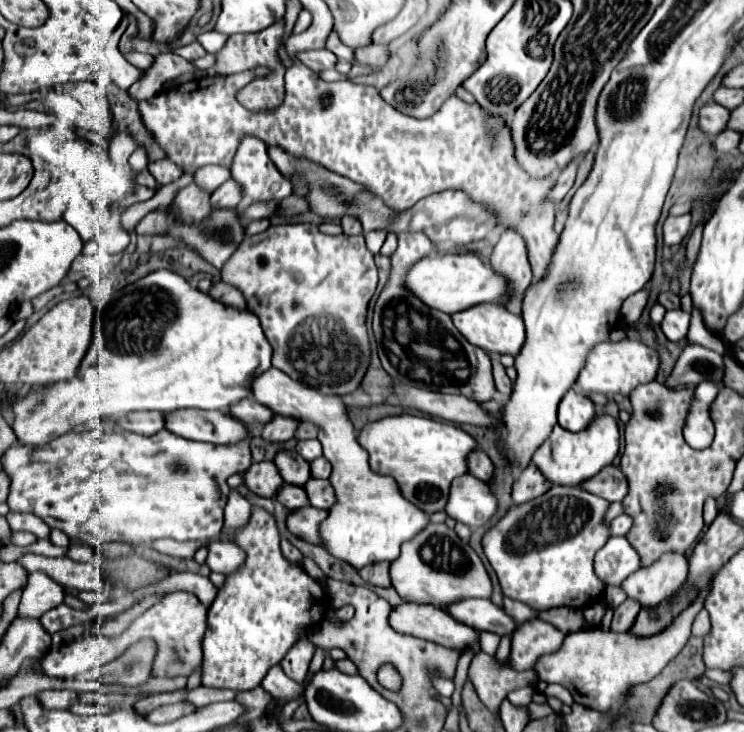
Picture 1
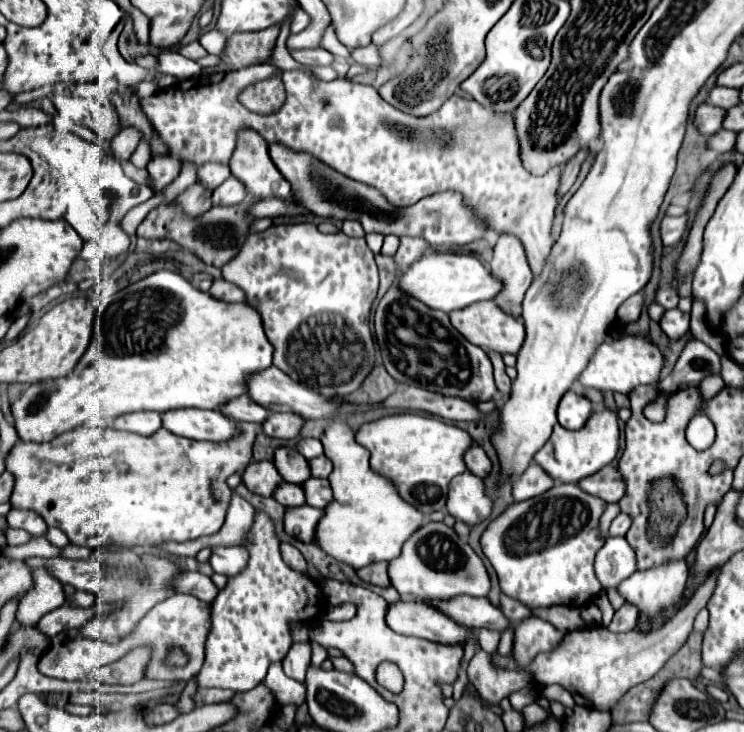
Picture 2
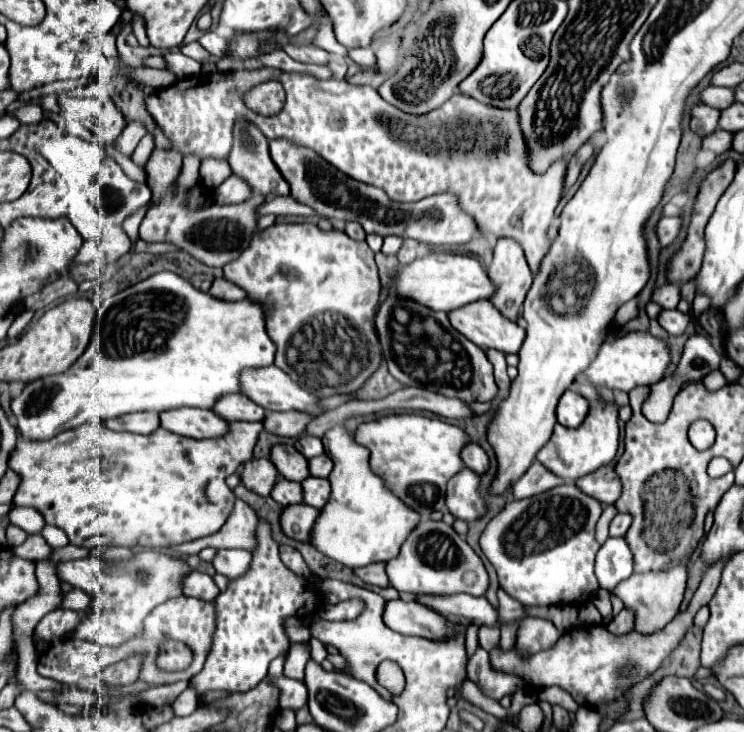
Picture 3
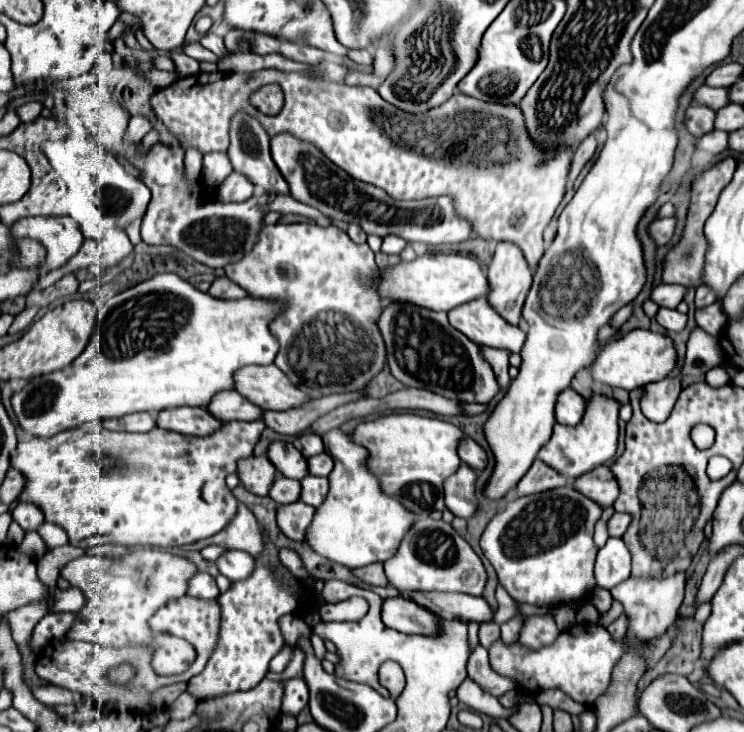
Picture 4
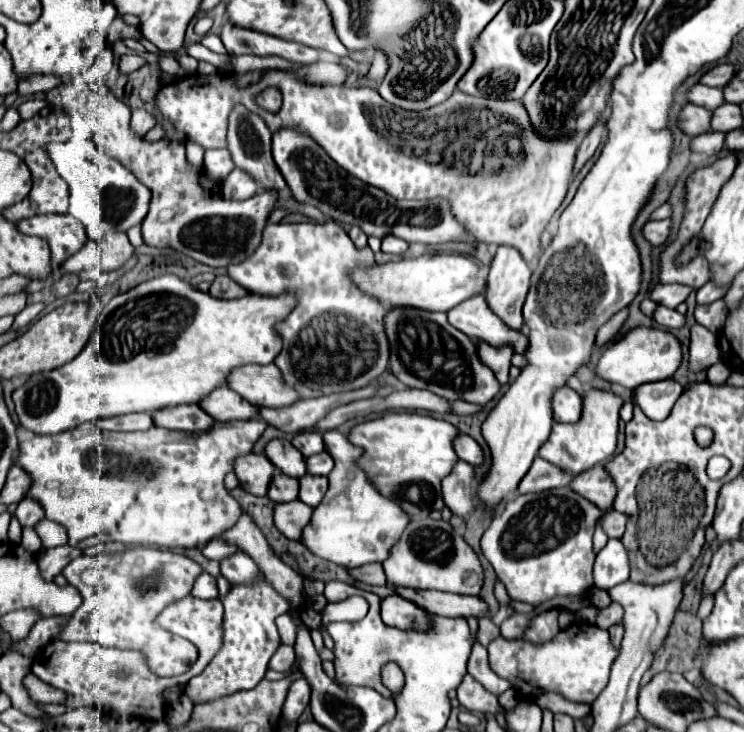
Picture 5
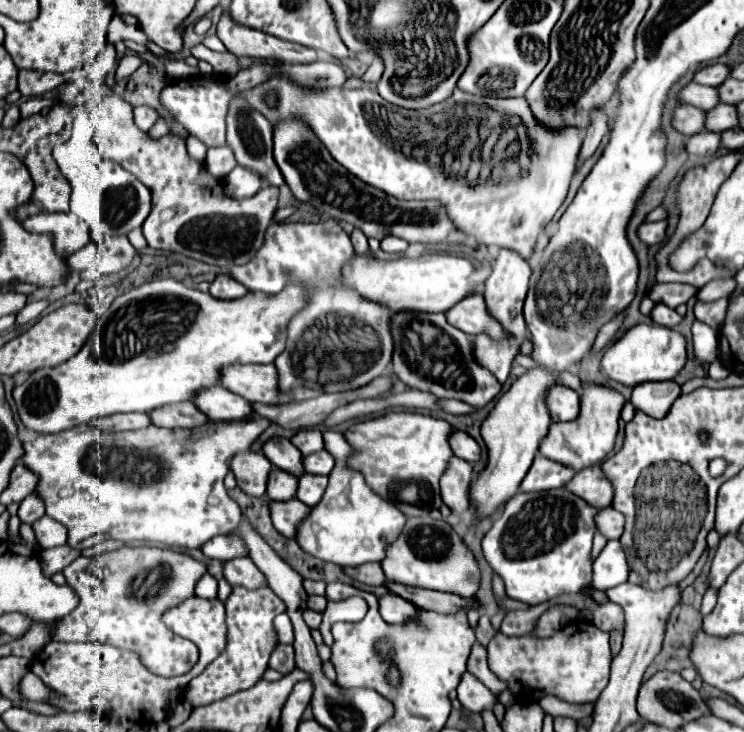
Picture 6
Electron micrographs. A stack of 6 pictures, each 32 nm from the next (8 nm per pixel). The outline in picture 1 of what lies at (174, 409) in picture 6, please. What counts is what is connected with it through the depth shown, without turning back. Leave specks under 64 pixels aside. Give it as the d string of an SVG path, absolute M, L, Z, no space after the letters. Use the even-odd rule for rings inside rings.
M186 408L180 412L170 412L166 416L168 430L188 440L234 444L246 438L244 424L226 412L200 412L194 408Z

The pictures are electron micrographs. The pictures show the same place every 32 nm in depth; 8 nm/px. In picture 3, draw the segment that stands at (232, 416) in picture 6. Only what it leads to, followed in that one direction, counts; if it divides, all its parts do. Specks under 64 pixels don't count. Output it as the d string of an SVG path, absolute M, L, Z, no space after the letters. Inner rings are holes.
M232 394L222 396L222 400L216 402L216 408L212 412L220 412L224 420L246 420L246 422L260 422L264 420L264 408L258 404L252 404L244 394Z

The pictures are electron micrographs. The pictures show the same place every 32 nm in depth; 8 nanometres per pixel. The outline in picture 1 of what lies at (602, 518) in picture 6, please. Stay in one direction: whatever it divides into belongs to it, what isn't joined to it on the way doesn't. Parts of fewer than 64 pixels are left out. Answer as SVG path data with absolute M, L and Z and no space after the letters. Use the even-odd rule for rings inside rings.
M620 514L618 518L612 520L612 524L610 524L610 534L612 534L612 536L626 536L630 528L632 528L632 518L630 518L628 514Z

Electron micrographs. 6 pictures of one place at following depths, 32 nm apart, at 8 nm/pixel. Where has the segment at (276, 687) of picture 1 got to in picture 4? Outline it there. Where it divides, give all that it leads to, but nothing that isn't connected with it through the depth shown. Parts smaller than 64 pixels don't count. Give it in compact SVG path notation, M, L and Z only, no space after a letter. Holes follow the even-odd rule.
M284 646L284 648L276 654L276 658L272 658L270 670L272 670L272 672L284 672L284 668L286 668L288 662L290 662L290 658L292 658L292 648L290 648L290 646ZM292 678L284 680L284 700L282 700L282 712L298 716L300 710L308 704L308 686L304 678Z

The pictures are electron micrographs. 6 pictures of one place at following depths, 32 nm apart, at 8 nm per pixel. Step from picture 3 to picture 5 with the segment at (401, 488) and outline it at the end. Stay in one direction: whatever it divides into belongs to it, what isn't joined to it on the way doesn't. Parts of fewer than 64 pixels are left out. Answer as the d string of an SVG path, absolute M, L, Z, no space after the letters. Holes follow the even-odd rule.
M390 412L382 418L356 424L348 432L348 440L364 452L356 464L364 468L368 480L372 480L380 494L398 500L400 508L404 508L404 512L408 512L412 518L426 518L432 510L444 508L440 480L458 460L452 446L456 436L458 428L446 420L414 412Z

